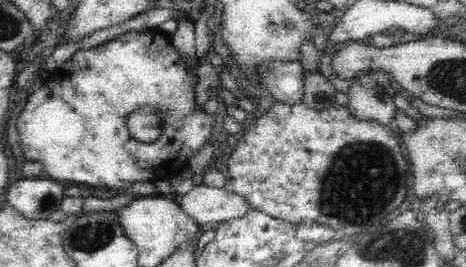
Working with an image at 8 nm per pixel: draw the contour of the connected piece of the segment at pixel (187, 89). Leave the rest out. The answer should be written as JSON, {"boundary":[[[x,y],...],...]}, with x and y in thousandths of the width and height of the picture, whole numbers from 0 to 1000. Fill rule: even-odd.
{"boundary":[[[283,109],[212,172],[161,191],[127,262],[105,277],[92,322],[62,356],[36,442],[49,584],[86,607],[107,674],[152,678],[176,700],[210,697],[227,712],[275,715],[292,682],[361,674],[391,640],[401,648],[408,596],[438,551],[461,449],[457,423],[421,404],[421,292],[412,292],[395,232],[386,232],[382,187],[365,157],[352,161],[343,127],[339,109],[307,120]],[[305,401],[330,401],[350,442],[350,498],[330,539],[283,521],[270,479],[275,423]]]}

